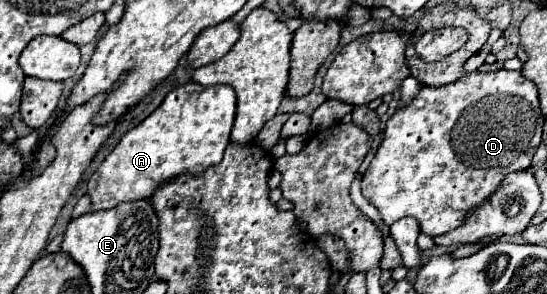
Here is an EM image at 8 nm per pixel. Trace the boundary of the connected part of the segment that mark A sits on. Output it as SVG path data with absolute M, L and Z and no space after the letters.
M189 81L181 87L175 87L167 93L163 103L137 127L127 131L121 141L115 145L115 149L105 157L105 161L99 165L99 169L91 175L87 183L87 193L91 197L91 209L109 209L123 201L135 201L135 199L149 199L151 193L165 181L191 171L193 175L199 175L205 167L215 165L221 161L223 151L229 143L231 127L235 119L235 91L229 85L211 85L203 87L195 81Z

